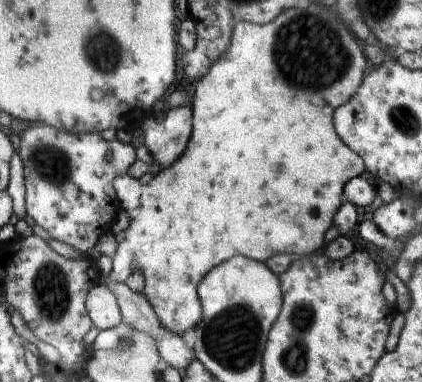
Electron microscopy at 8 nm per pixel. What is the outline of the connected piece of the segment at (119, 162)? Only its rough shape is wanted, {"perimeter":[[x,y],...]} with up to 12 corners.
{"perimeter":[[30,125],[27,215],[83,252],[123,210],[138,147]]}

